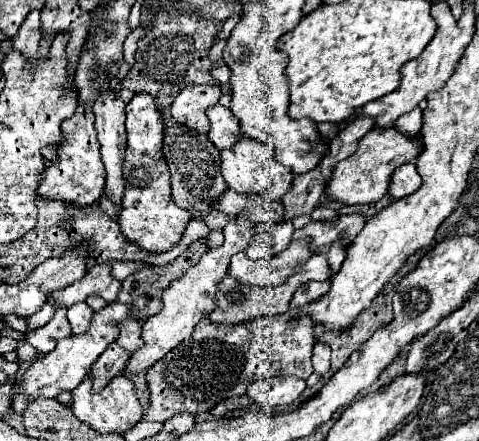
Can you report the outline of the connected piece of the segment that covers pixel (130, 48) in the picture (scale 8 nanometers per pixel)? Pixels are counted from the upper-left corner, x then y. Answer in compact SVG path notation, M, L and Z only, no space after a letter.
M138 27L138 29L134 29L128 37L126 37L126 41L124 41L124 61L132 67L134 65L134 51L136 51L136 41L144 35L144 27Z

